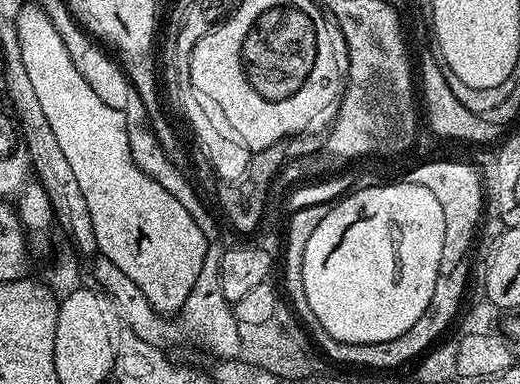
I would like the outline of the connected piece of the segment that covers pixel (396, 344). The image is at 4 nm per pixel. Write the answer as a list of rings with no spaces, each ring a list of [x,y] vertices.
[[[321,204],[311,205],[311,208],[313,211],[310,211],[309,208],[299,209],[288,216],[288,219],[290,218],[289,228],[287,225],[283,231],[283,253],[285,251],[285,291],[289,294],[294,309],[301,314],[306,329],[311,334],[319,336],[318,345],[331,358],[338,359],[341,363],[358,363],[361,367],[401,367],[404,363],[411,362],[410,364],[412,364],[418,357],[424,356],[442,338],[440,335],[448,329],[449,322],[453,318],[458,318],[459,312],[453,306],[455,302],[460,302],[456,298],[450,298],[447,294],[443,294],[436,303],[425,310],[423,317],[419,317],[419,321],[415,321],[415,325],[411,325],[411,329],[407,329],[407,333],[403,333],[391,341],[341,343],[337,339],[332,339],[331,336],[322,333],[315,313],[311,313],[311,305],[307,304],[305,295],[301,295],[301,243],[305,243],[305,239],[309,239],[309,231],[313,231],[313,223],[317,223],[317,219],[321,219]]]

